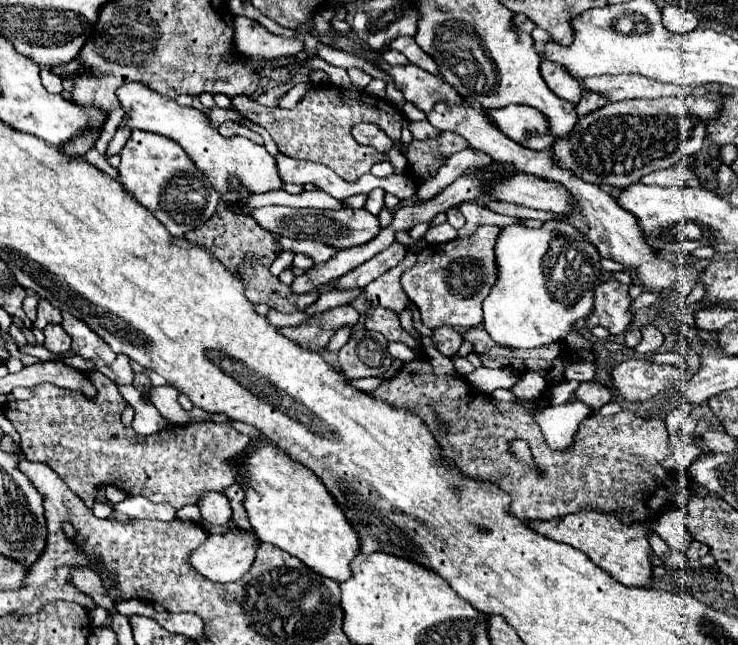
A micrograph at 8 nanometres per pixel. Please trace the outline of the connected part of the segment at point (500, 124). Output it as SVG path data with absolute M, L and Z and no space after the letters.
M508 105L504 109L486 111L488 121L494 123L506 137L528 149L548 149L554 139L548 135L548 127L544 123L544 115L534 107L526 105Z

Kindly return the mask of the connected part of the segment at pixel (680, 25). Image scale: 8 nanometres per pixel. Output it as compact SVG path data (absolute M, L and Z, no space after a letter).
M668 5L662 9L662 25L672 33L690 33L698 27L698 19L678 5Z

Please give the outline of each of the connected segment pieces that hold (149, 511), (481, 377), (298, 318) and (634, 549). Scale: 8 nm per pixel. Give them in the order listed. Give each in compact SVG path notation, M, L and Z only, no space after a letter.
M128 495L122 503L118 503L116 513L140 521L140 519L156 519L156 521L170 521L176 517L176 511L172 507L168 507L166 503L152 503L150 499L144 497L132 497Z
M478 367L466 379L478 393L490 395L495 389L511 388L514 383L520 381L520 375L514 373L510 367L500 367L500 369Z
M268 311L266 319L276 325L276 327L284 327L284 325L298 325L306 319L306 313L294 313L294 315L284 315L284 313L278 313L278 311Z
M578 511L564 517L554 517L550 521L526 521L528 527L532 527L536 533L550 537L560 543L568 543L582 553L586 553L598 567L602 567L606 573L610 573L616 581L622 585L648 585L652 577L652 563L650 555L652 549L646 541L648 527L644 525L624 525L612 515L598 513L598 511Z

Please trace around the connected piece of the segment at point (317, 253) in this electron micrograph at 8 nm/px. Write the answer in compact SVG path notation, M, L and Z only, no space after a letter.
M274 233L274 239L282 245L284 251L292 251L294 255L296 255L296 253L304 253L304 255L308 255L316 265L318 265L318 263L326 263L326 261L336 253L336 251L332 251L332 247L322 245L322 243L316 243L316 241L310 241L310 239L300 241L300 239L282 237L282 235L276 235L276 233Z

